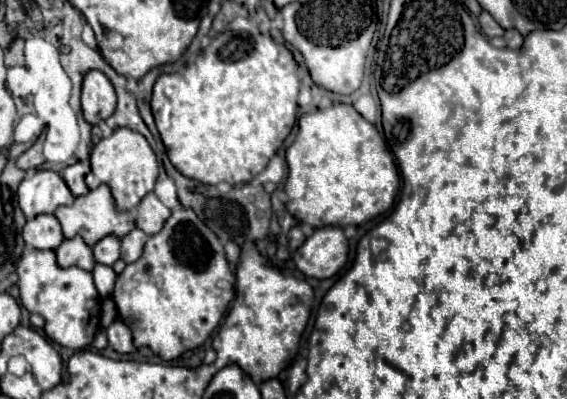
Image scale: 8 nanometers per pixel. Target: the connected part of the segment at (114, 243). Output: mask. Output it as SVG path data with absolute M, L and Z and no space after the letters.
M112 235L110 237L104 237L102 241L98 241L92 247L92 251L94 251L94 259L98 263L112 267L118 261L118 257L120 257L120 239L118 237L112 237Z

